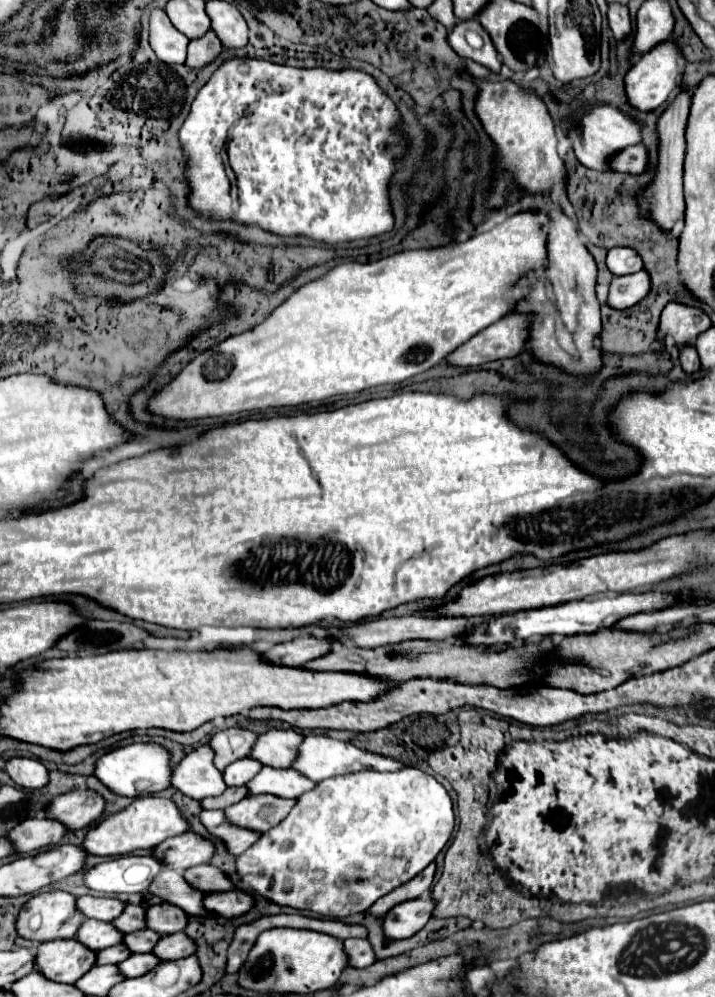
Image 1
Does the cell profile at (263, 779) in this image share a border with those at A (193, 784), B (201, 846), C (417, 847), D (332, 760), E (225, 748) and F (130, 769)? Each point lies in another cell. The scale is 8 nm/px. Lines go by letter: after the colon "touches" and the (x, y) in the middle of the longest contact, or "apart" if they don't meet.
A: apart
B: apart
C: touches (307, 791)
D: touches (304, 774)
E: apart
F: apart

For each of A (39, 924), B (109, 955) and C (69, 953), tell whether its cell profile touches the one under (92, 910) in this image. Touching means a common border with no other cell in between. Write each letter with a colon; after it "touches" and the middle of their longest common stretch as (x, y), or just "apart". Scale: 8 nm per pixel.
A: touches (80, 909)
B: apart
C: apart

